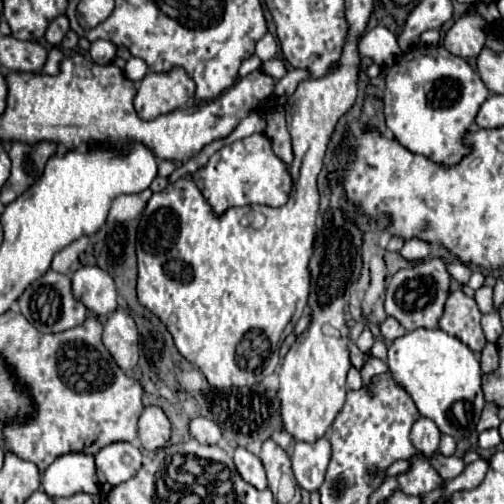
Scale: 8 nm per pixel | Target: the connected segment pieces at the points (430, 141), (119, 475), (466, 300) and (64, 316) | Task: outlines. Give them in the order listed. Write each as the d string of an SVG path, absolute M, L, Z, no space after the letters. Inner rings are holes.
M425 45L403 53L393 67L387 71L387 85L385 85L385 121L387 127L393 131L395 139L415 155L423 155L443 167L453 167L461 163L463 157L473 153L473 147L465 143L467 135L471 133L471 125L475 123L477 111L485 103L491 91L481 81L479 73L461 57L449 53L443 45Z
M111 443L95 455L97 469L111 487L129 481L141 469L141 451L131 443Z
M451 291L445 303L443 317L439 319L439 327L461 339L473 353L481 353L487 345L487 337L481 327L481 311L473 297L463 291Z
M53 269L47 271L37 283L33 283L21 297L19 309L23 317L41 333L59 333L81 325L87 319L87 309L83 303L77 303L71 295L71 279L67 275L55 273ZM47 291L47 293L45 293Z

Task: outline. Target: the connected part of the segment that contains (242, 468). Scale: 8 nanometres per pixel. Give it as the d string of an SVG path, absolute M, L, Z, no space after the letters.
M245 447L235 449L235 467L239 471L239 475L253 487L257 489L265 489L267 487L267 479L265 479L265 469L263 463L257 455L253 455L251 451L247 451Z

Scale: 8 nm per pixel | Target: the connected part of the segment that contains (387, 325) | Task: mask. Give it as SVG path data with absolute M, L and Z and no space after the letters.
M387 317L387 319L381 323L381 335L383 335L383 339L385 339L387 343L393 343L395 339L399 339L399 337L405 335L405 329L403 329L395 319Z

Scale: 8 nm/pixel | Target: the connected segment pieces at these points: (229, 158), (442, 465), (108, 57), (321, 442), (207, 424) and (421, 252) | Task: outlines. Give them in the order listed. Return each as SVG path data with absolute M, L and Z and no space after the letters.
M253 133L215 151L207 165L193 173L193 181L215 215L223 215L231 207L245 205L281 207L291 191L289 167L273 153L271 139L265 133Z
M435 453L435 455L429 457L429 459L433 459L433 467L437 467L437 471L441 471L441 477L443 477L445 481L451 481L451 479L459 477L459 475L463 473L463 469L465 469L463 459L457 457L457 455L443 457L443 455Z
M95 41L93 45L91 45L91 49L89 49L89 55L91 55L91 59L95 61L95 63L99 63L99 65L109 65L113 59L115 59L115 45L113 43L109 43L109 41Z
M321 437L315 443L297 441L293 445L293 455L291 455L297 483L307 491L319 489L323 483L329 459L331 459L331 443L327 437Z
M195 417L189 425L191 437L195 437L201 445L217 445L217 441L221 439L221 429L205 417Z
M411 237L409 241L405 241L403 249L401 249L401 255L409 261L421 261L421 259L427 259L431 251L431 243L419 239L419 237Z

